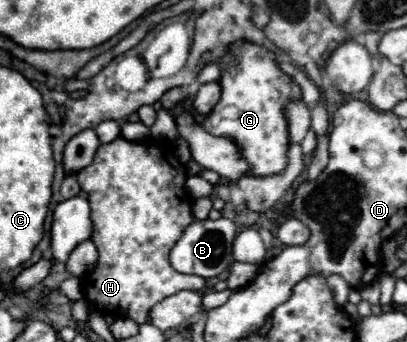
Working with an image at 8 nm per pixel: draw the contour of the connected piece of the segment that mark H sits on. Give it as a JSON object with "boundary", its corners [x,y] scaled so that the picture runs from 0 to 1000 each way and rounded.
{"boundary":[[[285,404],[265,421],[246,421],[226,480],[197,497],[187,515],[192,515],[197,550],[211,561],[211,579],[221,591],[226,655],[231,655],[226,708],[236,713],[246,743],[236,784],[216,807],[216,830],[201,830],[206,865],[221,889],[256,901],[256,918],[310,924],[349,947],[349,942],[364,942],[369,901],[393,877],[442,848],[496,854],[506,842],[501,813],[442,801],[418,778],[418,760],[413,760],[413,737],[447,690],[452,667],[477,643],[467,614],[472,579],[452,550],[457,497],[437,474],[428,433],[403,421],[310,415],[305,404]]]}

